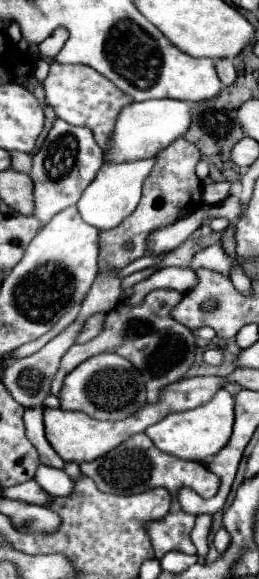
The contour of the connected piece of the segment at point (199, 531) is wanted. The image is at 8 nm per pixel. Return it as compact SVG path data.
M199 514L195 528L191 532L191 540L197 546L197 556L205 556L207 554L207 536L211 530L211 514Z

